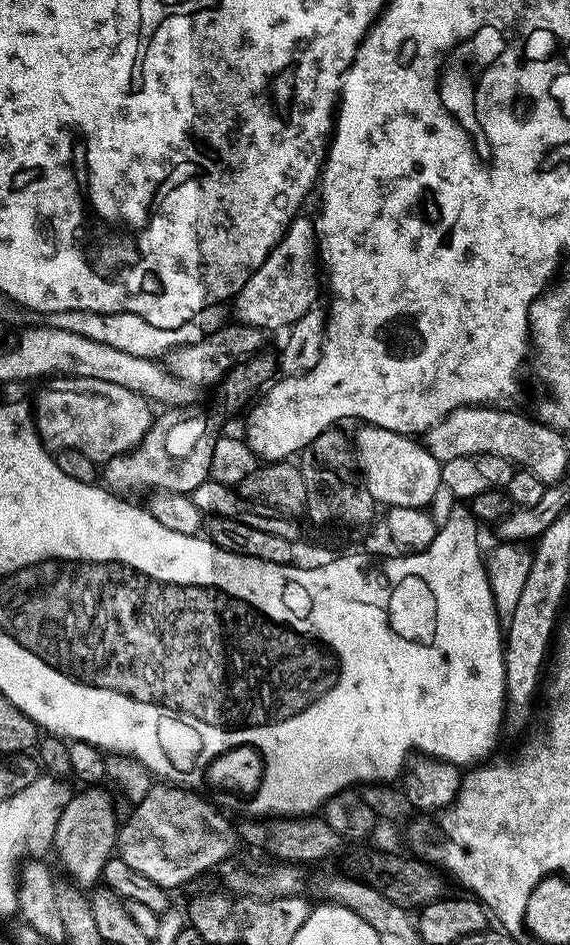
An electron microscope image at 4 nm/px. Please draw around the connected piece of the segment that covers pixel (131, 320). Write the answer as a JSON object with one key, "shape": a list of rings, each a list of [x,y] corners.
{"shape":[[[57,312],[54,316],[55,327],[62,330],[70,330],[74,334],[82,334],[86,338],[94,338],[94,342],[104,342],[106,346],[114,346],[118,350],[134,352],[138,358],[164,358],[174,348],[181,348],[183,344],[193,344],[205,336],[205,329],[199,328],[199,323],[189,322],[177,328],[163,328],[162,326],[150,326],[146,318],[138,318],[138,314],[129,312]]]}

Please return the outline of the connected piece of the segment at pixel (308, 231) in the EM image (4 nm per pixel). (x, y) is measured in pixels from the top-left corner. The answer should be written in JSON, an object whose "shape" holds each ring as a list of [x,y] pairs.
{"shape":[[[305,214],[297,215],[296,219],[289,224],[284,237],[275,244],[262,266],[250,274],[250,278],[242,286],[242,290],[234,297],[236,304],[235,319],[241,324],[248,324],[251,328],[269,330],[268,328],[287,329],[302,314],[306,314],[317,303],[316,300],[316,272],[318,276],[318,260],[316,247],[316,225],[313,217]]]}

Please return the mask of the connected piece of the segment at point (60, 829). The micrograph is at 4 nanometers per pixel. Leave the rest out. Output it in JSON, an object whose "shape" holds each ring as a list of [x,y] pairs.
{"shape":[[[96,786],[89,787],[84,790],[88,792],[80,792],[77,796],[75,793],[69,799],[58,818],[54,841],[54,848],[72,879],[69,881],[84,890],[91,889],[103,877],[104,863],[113,855],[118,835],[116,808],[111,798],[98,789]]]}

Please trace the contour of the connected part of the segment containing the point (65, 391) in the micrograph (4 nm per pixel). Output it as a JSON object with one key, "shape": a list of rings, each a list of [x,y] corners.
{"shape":[[[89,376],[56,378],[49,384],[52,385],[37,394],[36,404],[34,403],[36,432],[40,435],[44,447],[49,450],[69,448],[86,454],[86,458],[91,460],[105,462],[115,455],[122,455],[137,448],[151,428],[154,419],[153,405],[134,390],[126,390],[126,386],[114,386],[114,382],[102,382]]]}

